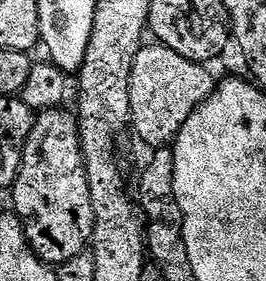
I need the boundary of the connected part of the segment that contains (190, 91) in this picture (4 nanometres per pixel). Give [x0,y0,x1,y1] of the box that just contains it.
[130,43,214,150]

